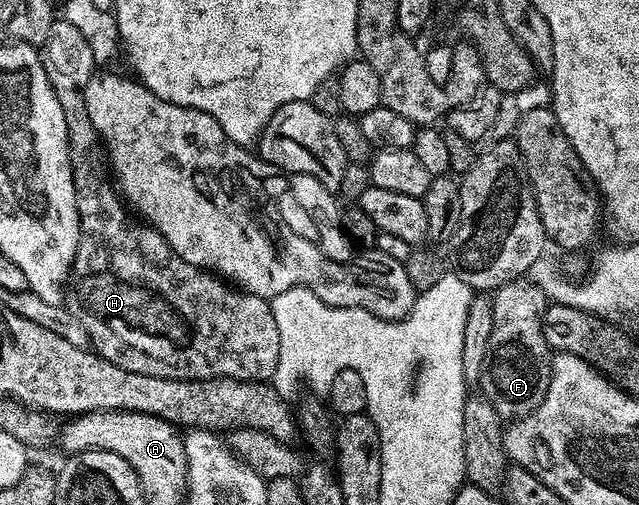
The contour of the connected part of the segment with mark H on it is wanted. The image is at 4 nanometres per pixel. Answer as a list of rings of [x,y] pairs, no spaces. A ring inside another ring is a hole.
[[[59,17],[51,24],[51,36],[43,44],[41,54],[49,85],[57,101],[61,101],[61,113],[65,113],[67,126],[73,189],[79,214],[79,244],[75,264],[71,267],[69,287],[75,290],[74,306],[83,307],[82,322],[90,328],[94,338],[96,335],[103,339],[108,331],[125,346],[164,363],[176,379],[274,380],[279,364],[279,334],[270,302],[236,289],[220,276],[177,257],[163,234],[129,213],[124,200],[117,194],[116,184],[109,174],[103,140],[99,138],[97,129],[93,129],[93,121],[89,121],[89,109],[85,109],[85,85],[89,85],[91,76],[97,71],[89,41],[85,41],[81,32],[69,25],[67,19]]]

